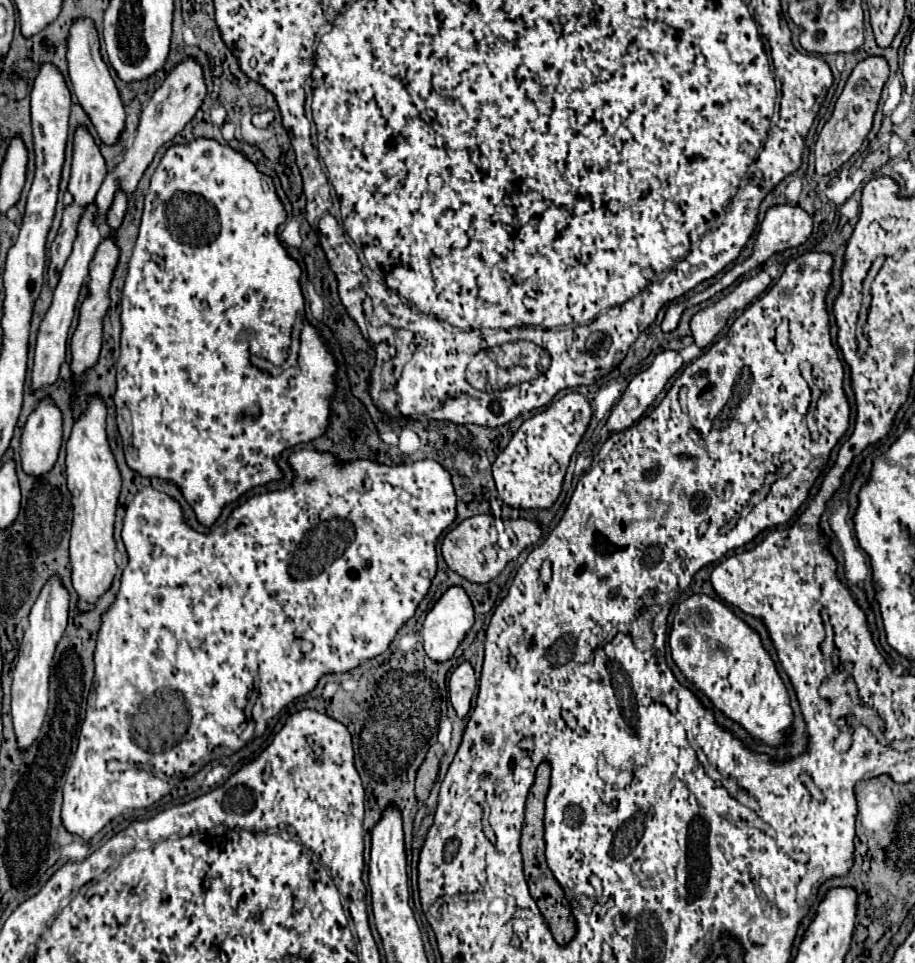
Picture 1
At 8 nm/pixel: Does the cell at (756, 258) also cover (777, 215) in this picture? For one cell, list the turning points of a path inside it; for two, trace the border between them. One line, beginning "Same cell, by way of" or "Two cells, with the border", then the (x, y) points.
Same cell, by way of (771, 237)

